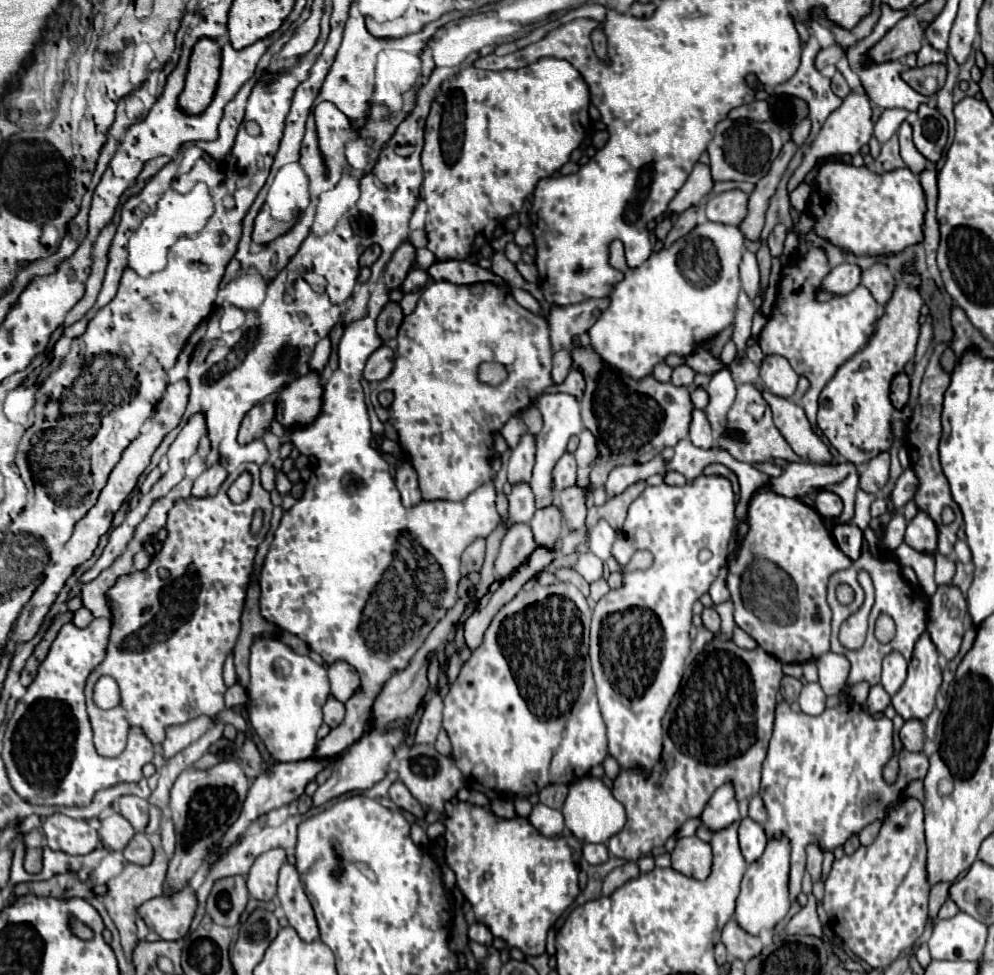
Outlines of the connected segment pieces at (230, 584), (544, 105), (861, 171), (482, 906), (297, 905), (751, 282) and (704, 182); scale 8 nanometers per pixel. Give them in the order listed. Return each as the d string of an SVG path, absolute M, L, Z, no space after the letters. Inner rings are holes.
M241 464L227 476L215 496L205 500L197 500L193 496L177 500L177 504L169 510L169 536L163 542L163 550L153 556L151 566L143 572L131 572L121 576L117 584L109 590L107 598L113 610L113 628L107 658L95 668L85 686L87 712L93 728L93 744L101 756L119 756L125 748L127 732L133 724L141 726L151 742L163 742L167 726L185 724L201 714L213 718L225 708L223 696L227 686L223 684L223 662L231 654L239 636L239 618L243 612L245 588L253 572L257 546L263 542L269 530L271 510L273 504L269 500L269 492L263 490L259 482L259 466ZM241 472L251 472L253 486L245 502L233 504L227 496L227 490ZM255 510L263 510L263 528L257 534L251 534L251 520ZM159 568L165 568L169 572L169 580L163 580L159 576ZM101 676L111 676L117 680L121 688L121 706L101 710L93 702L93 686Z
M541 58L519 70L491 72L475 66L459 70L441 84L425 126L423 194L427 204L427 248L437 260L467 260L481 250L497 228L497 218L521 210L537 180L555 174L581 144L589 124L589 88L567 60Z
M827 160L827 162L823 162L823 164L819 166L819 170L817 170L815 186L813 186L813 190L811 190L809 204L807 204L807 210L805 210L805 212L809 212L809 214L813 216L813 220L815 220L815 224L813 224L815 234L817 234L819 238L825 238L825 240L829 240L831 244L843 248L845 252L855 254L855 256L893 256L893 254L899 254L899 252L903 252L905 248L909 248L909 246L913 246L913 244L919 244L919 242L923 240L925 194L923 194L923 188L921 188L921 184L919 184L919 178L913 176L913 172L909 172L909 168L901 168L901 170L893 170L893 172L885 172L885 174L875 174L875 172L871 172L867 166L857 168L857 166L853 166L853 164L843 164L843 162L839 162L839 160Z
M449 802L445 814L445 858L457 876L457 888L471 902L477 922L487 924L493 936L503 938L509 946L519 948L525 956L545 954L549 928L579 894L577 876L581 862L581 842L577 842L571 832L563 832L559 838L541 836L527 818L497 818L491 810L469 802Z
M283 864L279 872L279 890L277 896L285 910L289 924L297 930L301 940L313 942L319 940L319 928L315 922L315 914L311 902L305 894L305 886L301 884L299 872L291 864Z
M745 252L743 254L743 262L741 262L741 284L743 290L749 298L755 298L757 290L759 290L759 266L755 260L755 254Z
M697 162L691 176L687 178L687 182L681 186L677 196L671 200L667 212L681 214L691 206L699 206L699 202L711 192L711 188L713 188L713 178L709 176L709 168L701 162Z

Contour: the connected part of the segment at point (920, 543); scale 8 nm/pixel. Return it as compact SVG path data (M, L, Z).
M919 510L917 516L911 522L907 522L905 544L909 544L917 552L935 554L935 550L937 550L937 526L929 518L927 512Z

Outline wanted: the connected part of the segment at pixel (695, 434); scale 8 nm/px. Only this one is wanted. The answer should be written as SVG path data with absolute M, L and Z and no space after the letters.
M695 410L693 412L693 422L691 422L691 430L689 430L689 440L693 442L693 446L709 450L713 448L713 438L711 438L711 424L707 420L707 414L703 410Z

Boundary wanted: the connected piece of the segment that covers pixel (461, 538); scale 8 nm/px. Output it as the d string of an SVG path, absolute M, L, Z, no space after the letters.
M377 282L369 298L367 316L351 322L339 342L339 368L325 384L321 414L315 422L295 428L289 434L299 452L313 454L319 458L319 464L305 484L303 498L283 514L259 574L261 616L281 630L301 638L313 652L321 654L325 664L345 660L361 676L359 692L345 704L345 720L331 730L327 738L319 740L315 752L317 758L337 756L363 736L371 718L371 706L383 684L395 672L407 668L413 654L443 618L437 610L449 610L457 602L457 584L461 578L459 558L463 550L473 540L487 538L501 520L495 510L493 482L483 484L463 502L423 500L415 508L405 508L391 472L387 470L387 462L375 448L371 448L371 428L361 378L367 358L381 346L381 338L375 332L375 320L387 302L389 292L385 292L385 284Z

